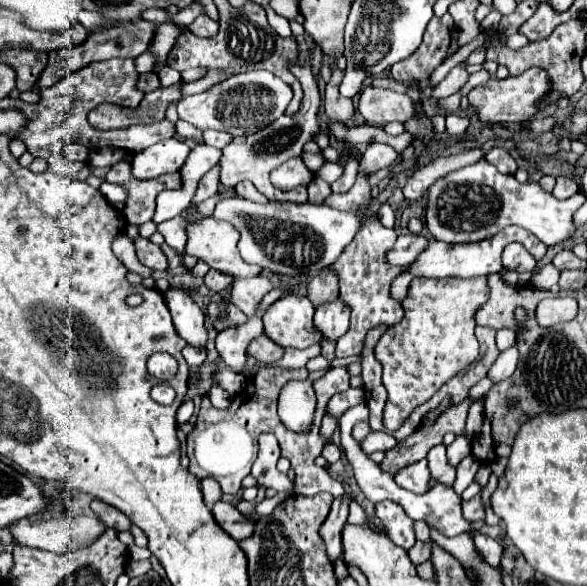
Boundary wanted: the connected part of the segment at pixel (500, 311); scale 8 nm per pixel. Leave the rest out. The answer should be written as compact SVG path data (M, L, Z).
M493 273L487 277L489 283L489 301L485 305L481 305L481 309L477 309L475 313L475 321L477 325L483 327L493 327L493 329L515 329L515 319L513 319L513 311L515 307L523 305L529 313L535 313L537 303L543 299L545 291L535 289L533 285L525 285L525 287L511 287L507 285L499 273Z

